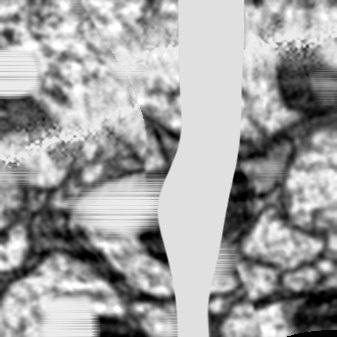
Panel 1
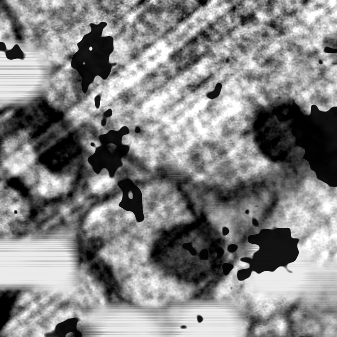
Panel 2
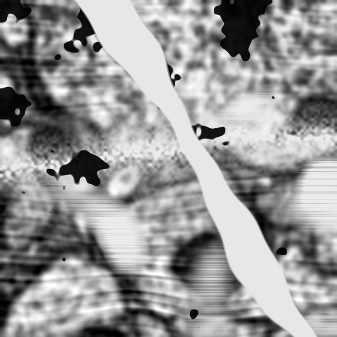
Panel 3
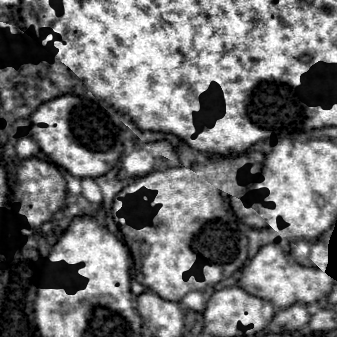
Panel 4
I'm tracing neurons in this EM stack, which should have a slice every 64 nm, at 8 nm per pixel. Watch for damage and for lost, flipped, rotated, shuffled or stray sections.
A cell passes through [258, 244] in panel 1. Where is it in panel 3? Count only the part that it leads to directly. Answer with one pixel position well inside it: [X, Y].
[292, 278]

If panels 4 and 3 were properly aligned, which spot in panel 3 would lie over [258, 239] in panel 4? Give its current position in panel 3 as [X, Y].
[284, 234]

